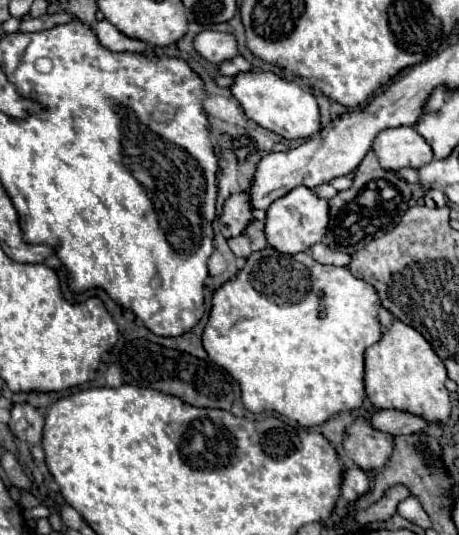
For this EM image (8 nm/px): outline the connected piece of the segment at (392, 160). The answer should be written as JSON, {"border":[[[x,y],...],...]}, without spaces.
{"border":[[[415,127],[383,129],[371,147],[379,159],[379,165],[389,171],[403,167],[421,169],[433,159],[433,151]]]}

